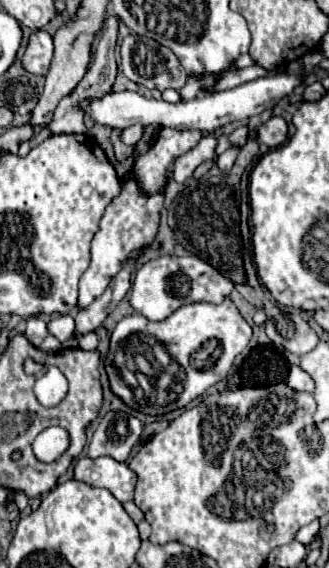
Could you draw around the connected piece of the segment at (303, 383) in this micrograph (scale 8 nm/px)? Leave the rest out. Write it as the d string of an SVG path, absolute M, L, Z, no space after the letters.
M291 366L289 370L289 376L287 376L287 384L293 388L293 390L301 390L301 392L313 392L313 380L307 372L303 372L299 366Z

